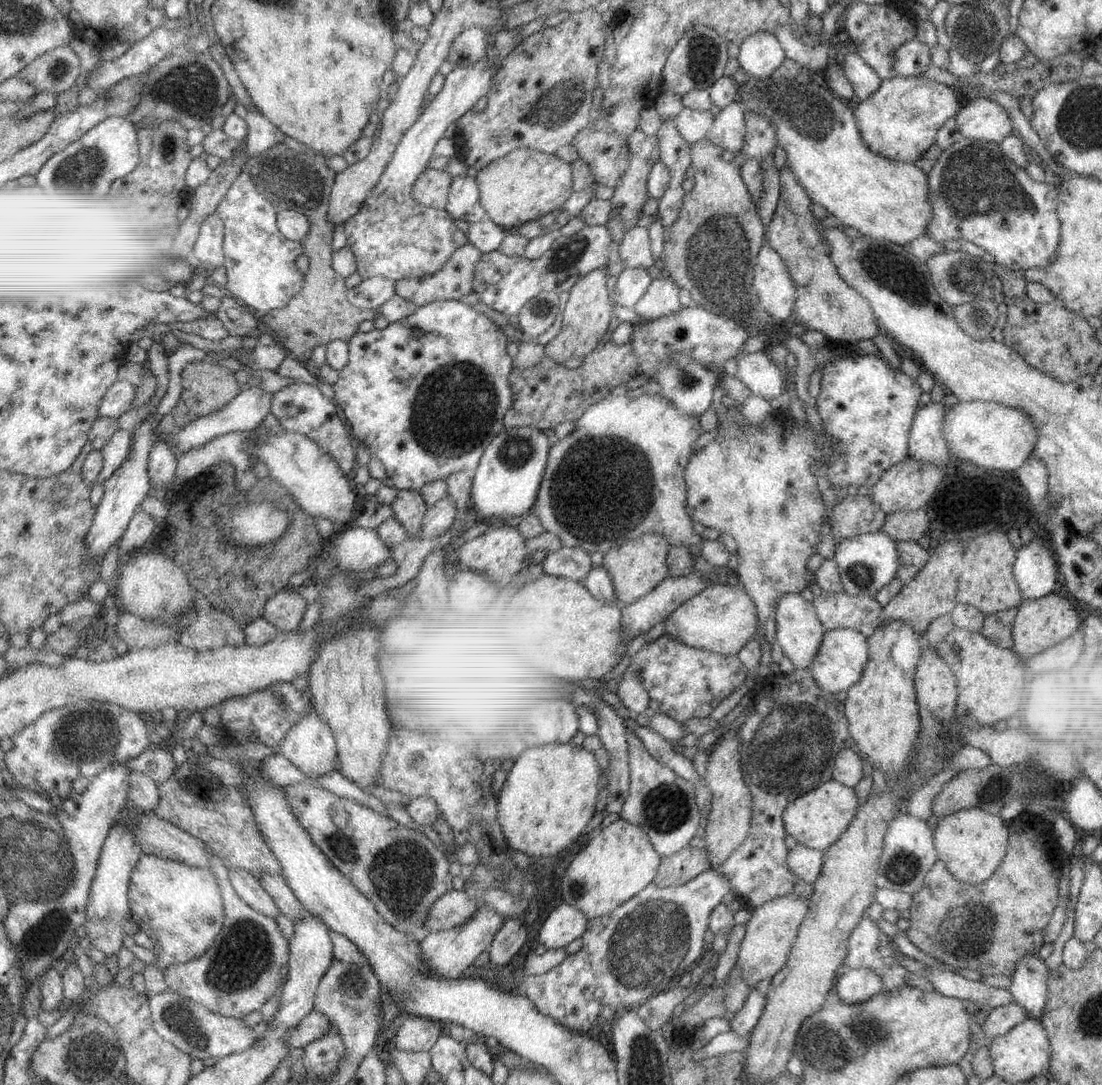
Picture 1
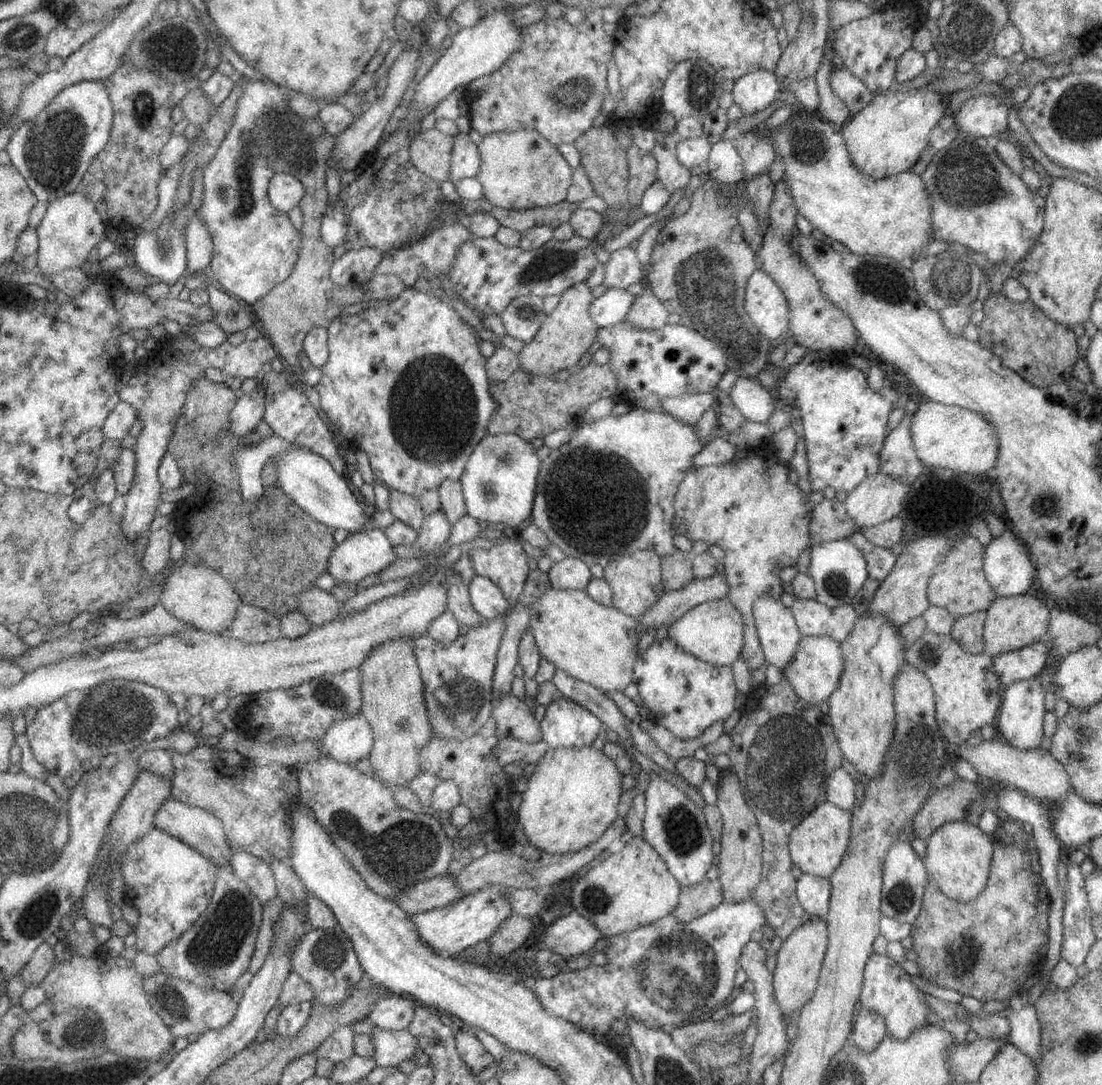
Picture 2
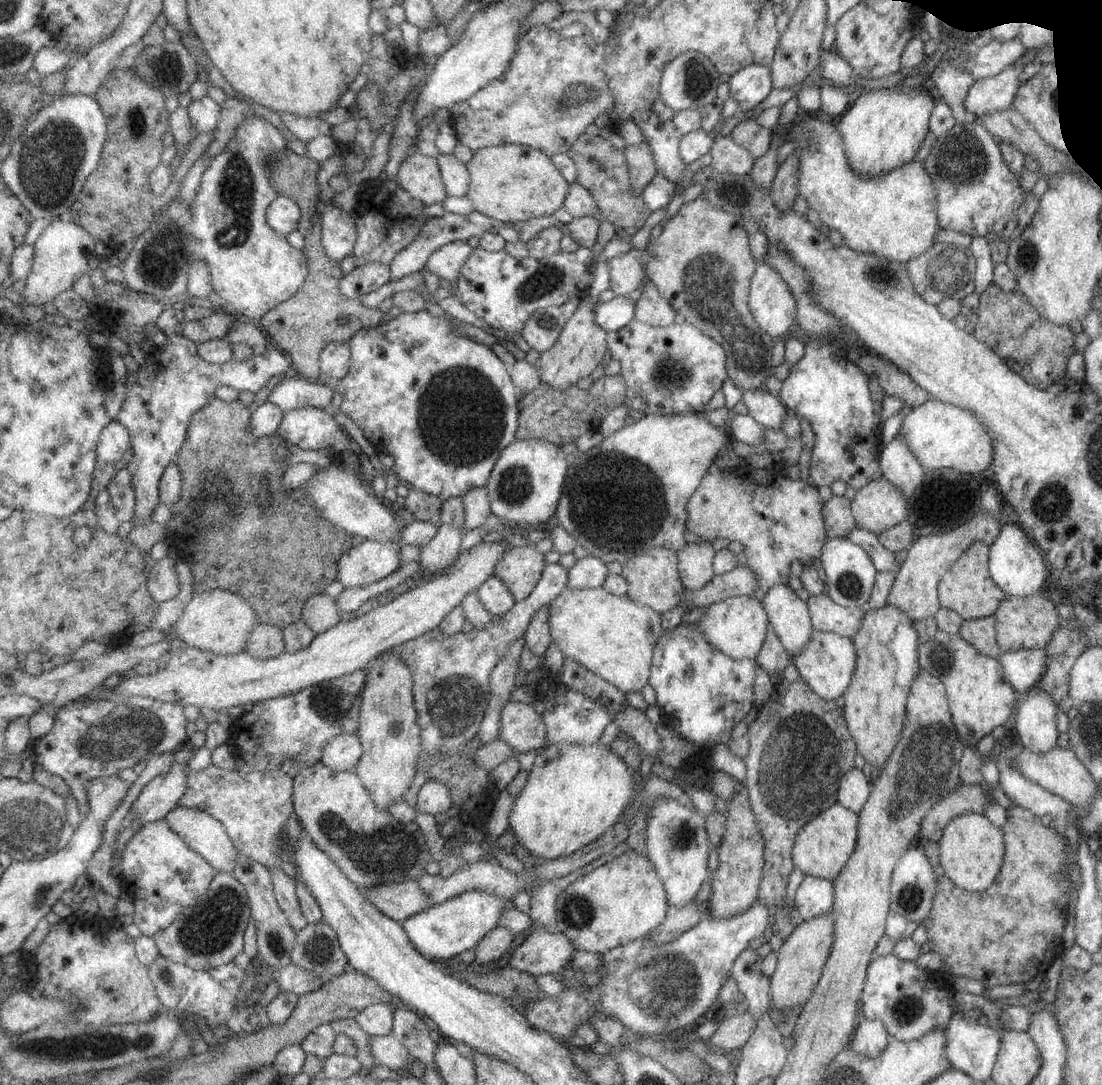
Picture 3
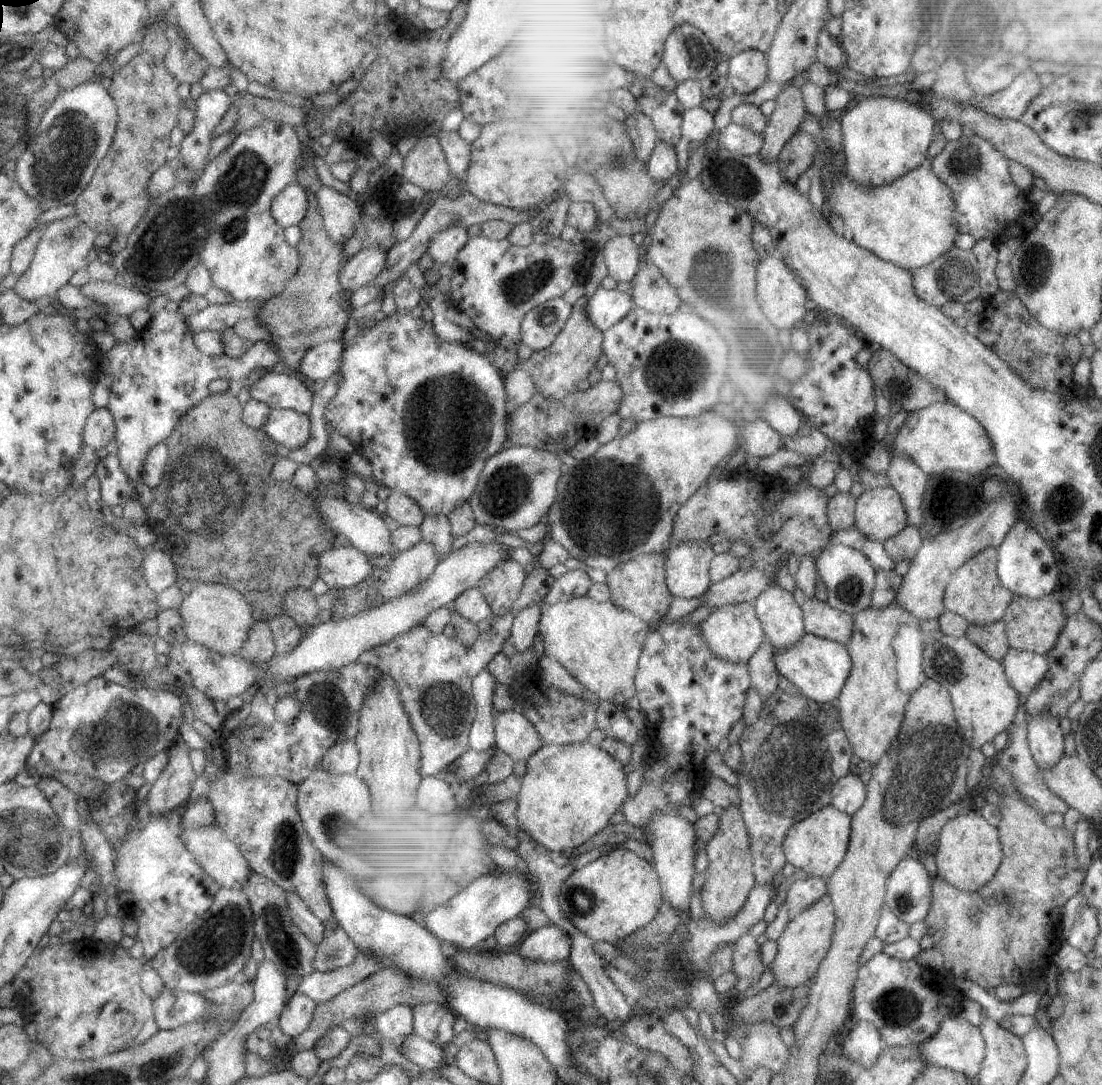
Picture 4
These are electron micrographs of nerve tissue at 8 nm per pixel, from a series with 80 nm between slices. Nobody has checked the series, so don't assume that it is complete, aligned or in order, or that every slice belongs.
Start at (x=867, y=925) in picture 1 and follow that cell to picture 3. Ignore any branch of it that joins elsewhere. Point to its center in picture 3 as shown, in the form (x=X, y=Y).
(x=910, y=1002)

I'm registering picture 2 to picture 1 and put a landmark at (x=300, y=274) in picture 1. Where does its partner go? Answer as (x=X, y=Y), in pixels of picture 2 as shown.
(x=286, y=253)

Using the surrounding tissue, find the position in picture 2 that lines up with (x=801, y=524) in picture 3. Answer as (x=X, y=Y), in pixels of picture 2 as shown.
(x=788, y=525)

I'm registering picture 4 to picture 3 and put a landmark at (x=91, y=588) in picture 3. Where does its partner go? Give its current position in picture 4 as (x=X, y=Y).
(x=85, y=573)

